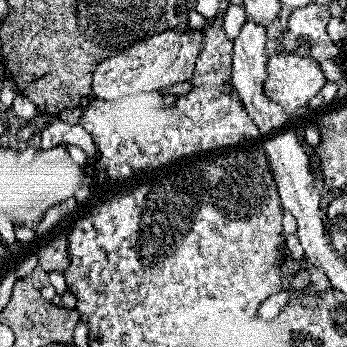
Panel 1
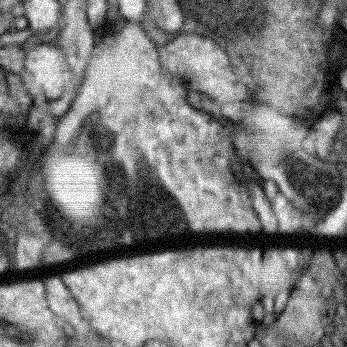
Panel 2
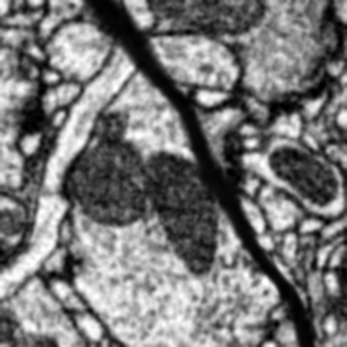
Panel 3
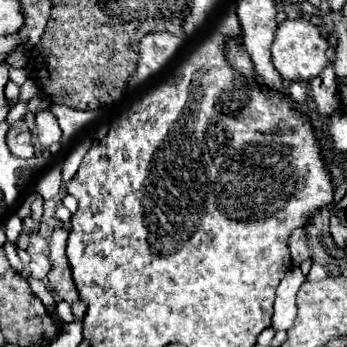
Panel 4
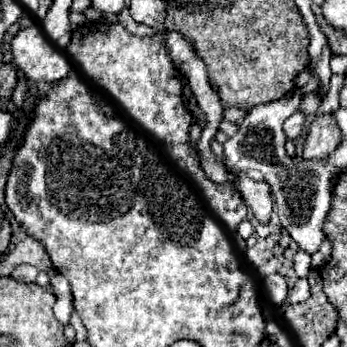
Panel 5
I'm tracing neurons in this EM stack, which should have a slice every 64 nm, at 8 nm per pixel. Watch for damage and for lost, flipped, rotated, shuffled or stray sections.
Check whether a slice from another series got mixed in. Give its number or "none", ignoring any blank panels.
none

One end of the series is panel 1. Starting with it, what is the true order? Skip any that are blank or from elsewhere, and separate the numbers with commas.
1, 3, 2, 4, 5

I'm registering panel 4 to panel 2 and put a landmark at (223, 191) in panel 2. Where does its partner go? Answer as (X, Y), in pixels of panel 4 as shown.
(106, 148)

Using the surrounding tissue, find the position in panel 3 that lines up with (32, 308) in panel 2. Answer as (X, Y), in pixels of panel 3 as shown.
(41, 323)

